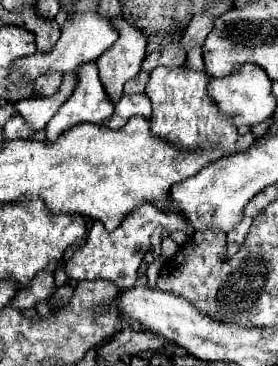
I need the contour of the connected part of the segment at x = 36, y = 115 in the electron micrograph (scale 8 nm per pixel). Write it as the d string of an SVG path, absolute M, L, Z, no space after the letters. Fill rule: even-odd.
M78 70L64 74L62 86L54 96L48 98L32 98L32 100L20 100L16 104L18 114L24 116L24 120L34 128L34 130L42 130L46 128L48 120L56 114L56 110L72 96L74 88L76 88L76 80L78 80Z

